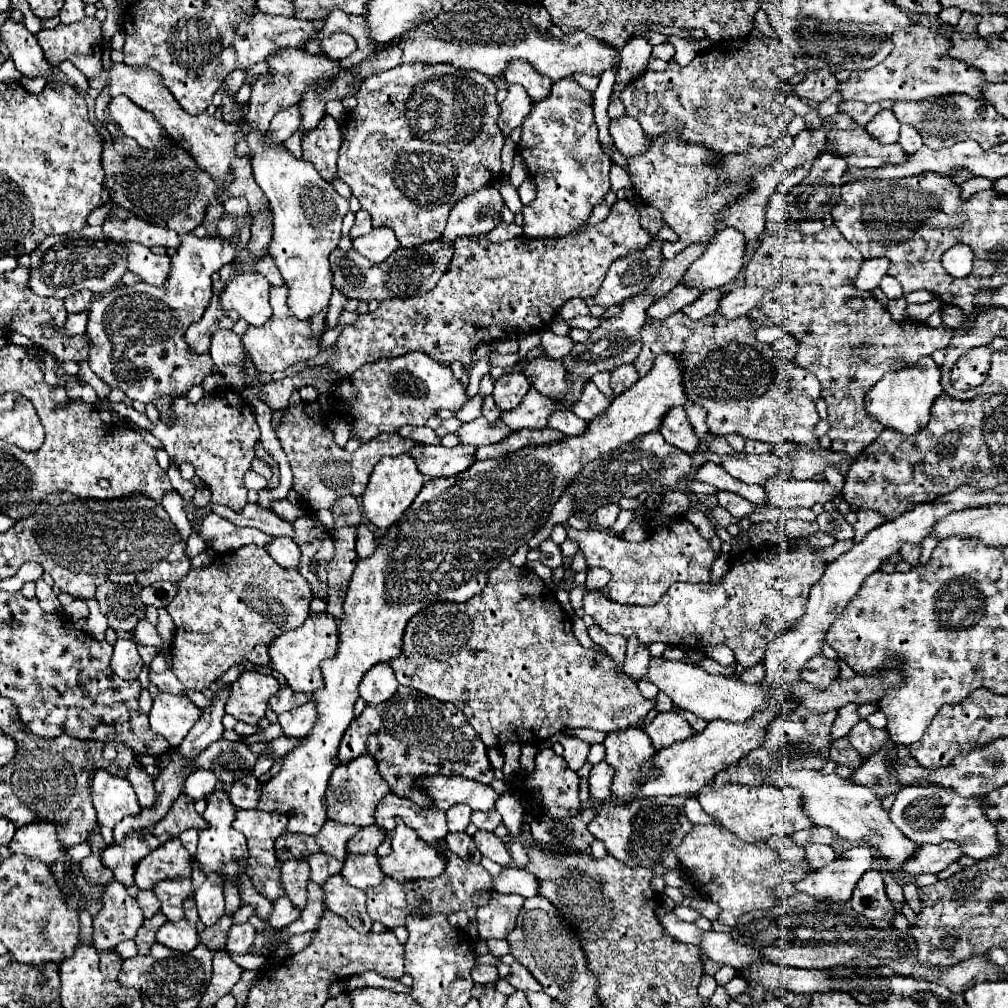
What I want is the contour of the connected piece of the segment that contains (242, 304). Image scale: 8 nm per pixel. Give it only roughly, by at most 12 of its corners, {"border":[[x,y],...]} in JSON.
{"border":[[258,272],[236,274],[220,292],[224,312],[262,326],[270,284]]}

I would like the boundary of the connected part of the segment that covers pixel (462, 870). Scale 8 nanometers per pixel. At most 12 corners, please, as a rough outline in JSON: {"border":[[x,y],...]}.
{"border":[[448,852],[442,876],[366,890],[372,920],[388,930],[408,916],[464,910],[476,922],[474,894],[492,892],[482,864]]}

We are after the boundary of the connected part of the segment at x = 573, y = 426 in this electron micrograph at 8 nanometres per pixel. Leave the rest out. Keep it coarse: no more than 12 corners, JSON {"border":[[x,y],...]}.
{"border":[[556,410],[548,418],[548,428],[566,436],[586,430],[586,420],[570,410]]}

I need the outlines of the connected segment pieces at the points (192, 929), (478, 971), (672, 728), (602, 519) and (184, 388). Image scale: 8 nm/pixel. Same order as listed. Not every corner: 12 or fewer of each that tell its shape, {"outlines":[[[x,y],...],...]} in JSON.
{"outlines":[[[194,900],[184,902],[186,914],[166,922],[156,940],[178,952],[198,944]],[[476,966],[472,980],[476,984],[494,984],[496,966]],[[674,710],[658,714],[648,732],[656,750],[684,742],[692,726]],[[618,504],[598,506],[596,522],[610,526],[616,522]],[[182,236],[166,286],[120,286],[88,310],[90,368],[128,398],[172,398],[214,368],[182,330],[238,248]]]}

